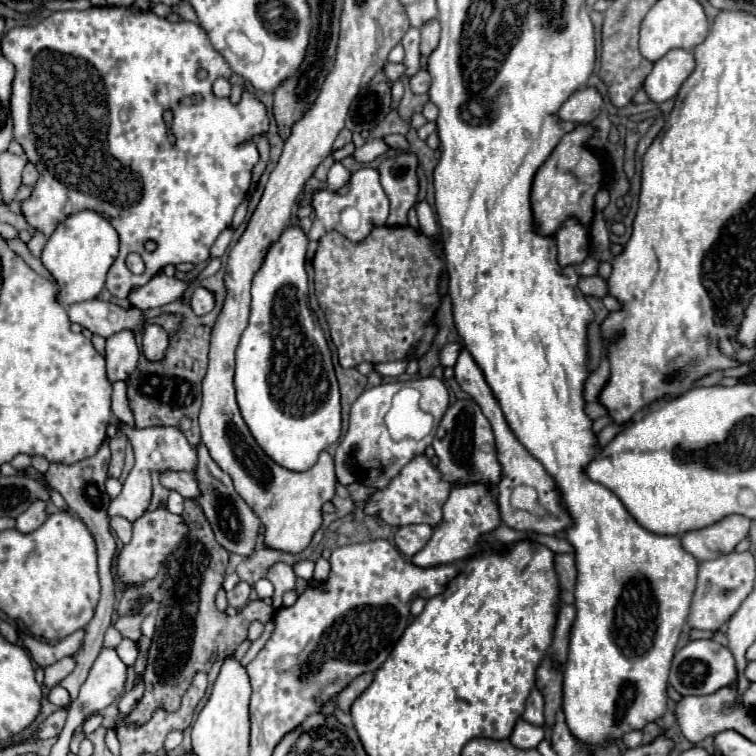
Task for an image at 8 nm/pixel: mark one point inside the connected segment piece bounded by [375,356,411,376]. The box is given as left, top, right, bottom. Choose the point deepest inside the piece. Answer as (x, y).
(398, 367)

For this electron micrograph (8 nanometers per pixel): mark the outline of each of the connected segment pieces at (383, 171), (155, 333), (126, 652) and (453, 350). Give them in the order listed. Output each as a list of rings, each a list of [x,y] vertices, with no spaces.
[[[399,152],[385,158],[377,172],[381,176],[381,186],[391,202],[387,226],[405,226],[407,212],[417,204],[419,178],[417,178],[419,160],[413,152]]]
[[[149,324],[143,334],[143,354],[147,356],[147,360],[161,360],[165,356],[167,346],[169,334],[161,326]]]
[[[123,638],[123,640],[121,640],[121,644],[119,644],[115,650],[117,650],[119,658],[121,658],[121,660],[123,660],[127,666],[133,666],[133,664],[135,664],[139,650],[137,650],[137,644],[135,644],[133,640]]]
[[[445,344],[441,350],[439,350],[439,362],[441,366],[453,366],[455,360],[457,360],[457,354],[459,354],[459,344]]]

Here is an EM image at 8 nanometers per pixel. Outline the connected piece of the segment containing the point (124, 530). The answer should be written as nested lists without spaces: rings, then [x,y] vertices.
[[[113,516],[111,518],[111,530],[117,534],[117,538],[121,542],[129,542],[131,540],[131,522],[127,518]]]

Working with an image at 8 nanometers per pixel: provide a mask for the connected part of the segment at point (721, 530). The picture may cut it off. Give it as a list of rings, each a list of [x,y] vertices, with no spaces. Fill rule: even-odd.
[[[731,514],[711,526],[681,534],[681,542],[683,542],[683,548],[689,554],[693,554],[699,562],[713,560],[733,552],[733,548],[743,538],[747,538],[749,526],[751,526],[751,520],[739,514]]]

